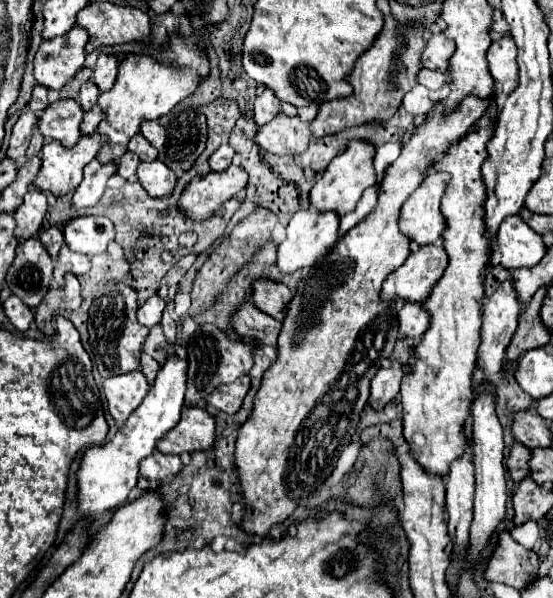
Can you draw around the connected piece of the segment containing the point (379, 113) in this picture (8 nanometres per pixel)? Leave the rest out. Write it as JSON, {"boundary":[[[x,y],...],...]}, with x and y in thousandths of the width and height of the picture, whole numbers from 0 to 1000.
{"boundary":[[[696,27],[693,54],[675,70],[671,84],[656,90],[656,97],[649,97],[649,104],[642,107],[642,117],[635,120],[635,144],[642,147],[638,164],[580,174],[573,197],[559,207],[559,217],[566,221],[566,227],[573,231],[602,227],[638,211],[660,211],[667,204],[696,204],[711,197],[722,174],[729,171],[729,161],[754,140],[758,104],[769,80],[769,60],[761,50],[750,50],[747,60],[729,57],[729,64],[736,64],[736,84],[729,84],[729,117],[722,117],[722,124],[707,124],[707,90],[718,84],[718,70],[714,70],[718,60],[722,60],[722,47],[714,43],[714,33],[707,27]]]}

